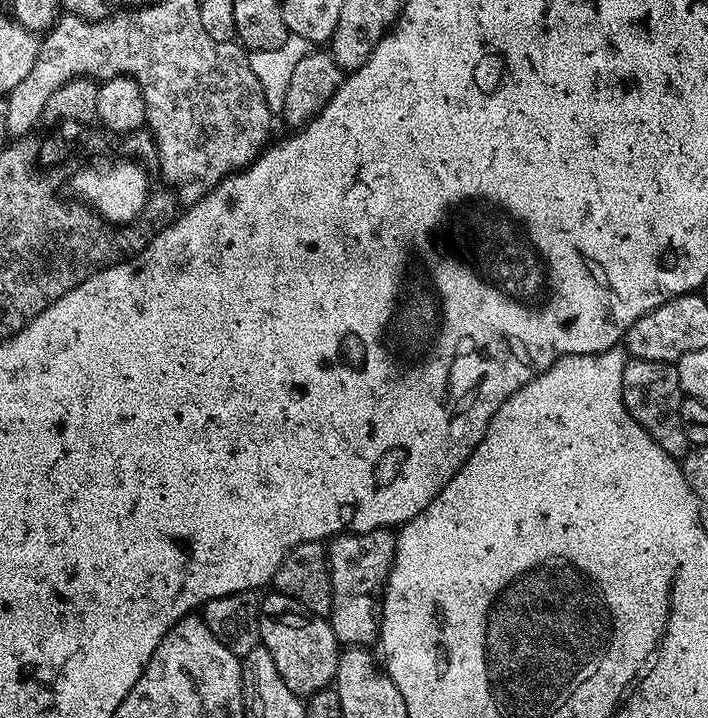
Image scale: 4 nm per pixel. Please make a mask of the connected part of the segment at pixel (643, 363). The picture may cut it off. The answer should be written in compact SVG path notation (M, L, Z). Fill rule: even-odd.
M629 359L622 370L622 394L626 410L632 420L650 434L652 443L668 458L683 458L688 455L690 445L686 430L682 430L682 402L685 394L680 388L680 379L675 363L663 360Z

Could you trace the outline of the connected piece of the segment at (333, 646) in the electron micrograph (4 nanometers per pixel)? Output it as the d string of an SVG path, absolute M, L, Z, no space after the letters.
M275 590L269 593L260 602L260 644L270 650L278 666L278 674L282 674L282 682L286 682L296 696L313 696L335 681L342 645L325 617L306 610L294 602L294 598Z

